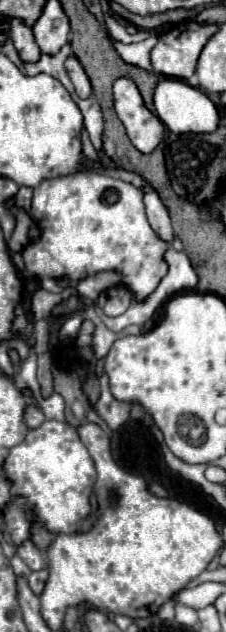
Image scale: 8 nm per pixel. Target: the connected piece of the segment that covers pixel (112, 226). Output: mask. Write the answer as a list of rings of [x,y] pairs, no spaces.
[[[78,172],[67,178],[43,180],[33,190],[31,218],[39,224],[41,230],[41,238],[23,248],[25,268],[29,266],[29,276],[33,278],[63,280],[63,276],[67,276],[67,280],[83,280],[83,276],[93,276],[103,270],[117,270],[125,274],[123,284],[131,292],[135,292],[137,298],[145,298],[157,288],[159,280],[167,272],[163,252],[169,248],[169,244],[157,238],[153,228],[149,226],[145,216],[143,192],[123,180],[94,178],[94,172]]]

